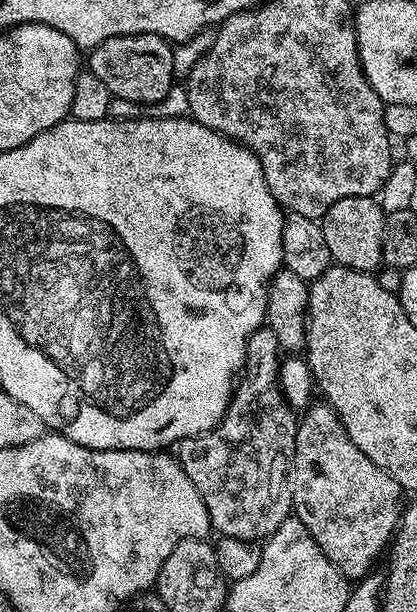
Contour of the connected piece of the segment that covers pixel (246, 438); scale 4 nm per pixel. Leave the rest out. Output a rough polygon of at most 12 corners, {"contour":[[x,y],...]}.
{"contour":[[267,325],[212,431],[176,444],[218,536],[290,518],[299,419]]}

